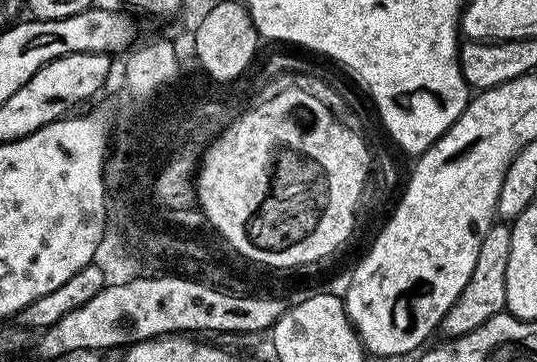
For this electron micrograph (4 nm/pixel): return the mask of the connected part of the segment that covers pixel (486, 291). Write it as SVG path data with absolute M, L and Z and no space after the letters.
M496 222L490 230L486 230L486 238L482 238L482 246L478 246L478 262L474 262L474 270L470 274L470 282L462 290L462 294L446 310L438 329L444 338L459 338L478 330L490 318L501 315L506 308L506 266L510 266L510 242L512 229L507 223Z

